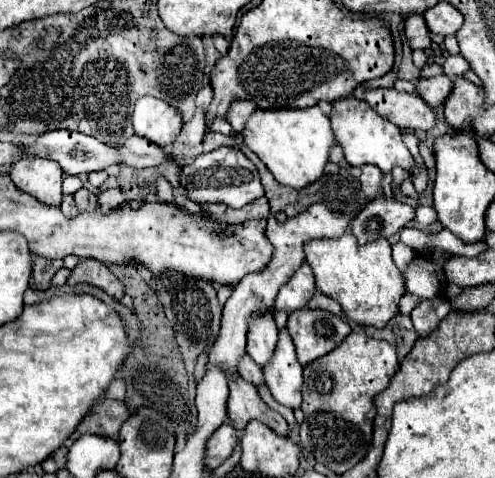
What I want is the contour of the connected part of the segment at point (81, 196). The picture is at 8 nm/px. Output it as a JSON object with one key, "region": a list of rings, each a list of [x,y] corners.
{"region":[[[80,189],[74,193],[74,201],[76,201],[76,207],[80,211],[94,211],[98,207],[96,203],[96,195],[90,191],[90,189]]]}

